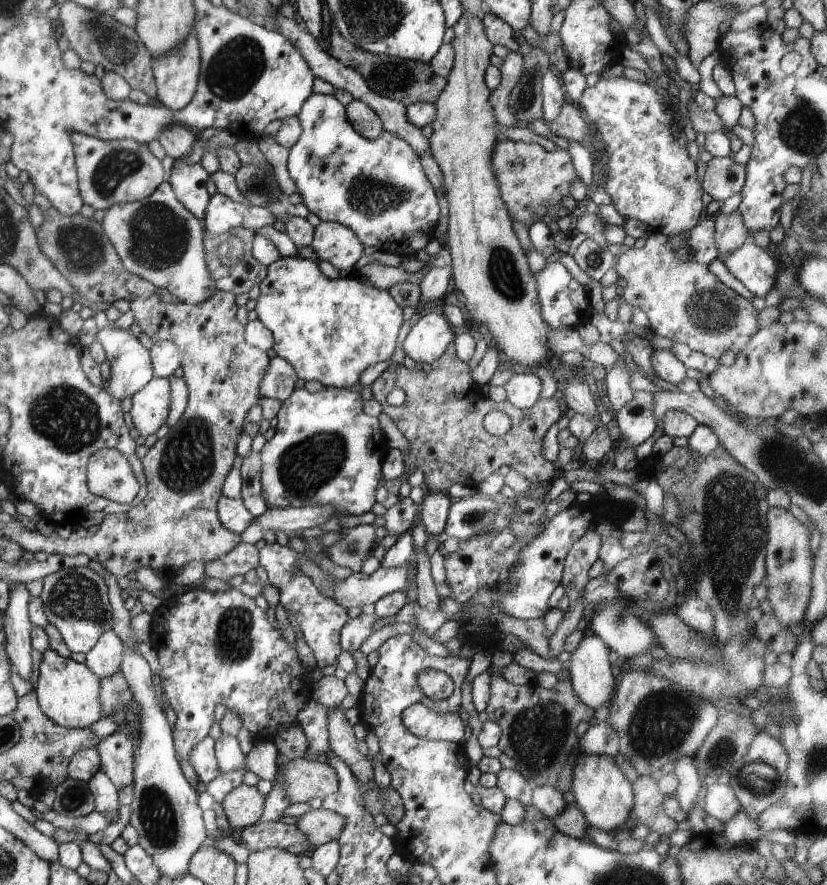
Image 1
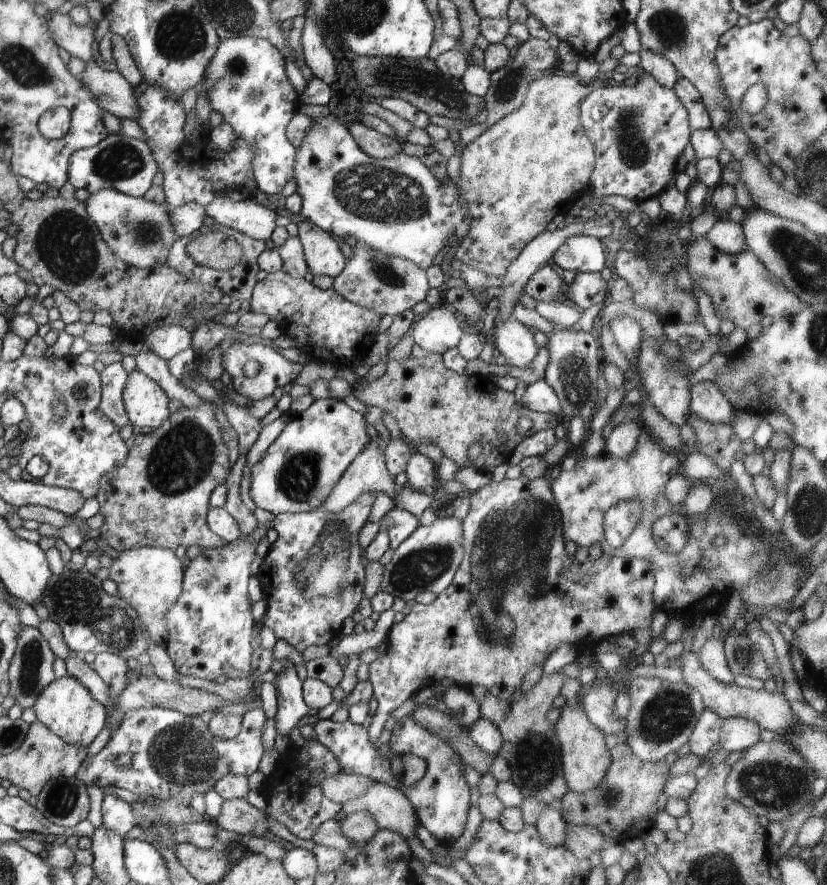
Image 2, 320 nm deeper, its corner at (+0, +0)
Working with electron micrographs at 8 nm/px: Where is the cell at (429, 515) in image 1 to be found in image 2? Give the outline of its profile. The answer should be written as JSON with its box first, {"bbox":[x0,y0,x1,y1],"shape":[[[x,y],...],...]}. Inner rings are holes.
{"bbox":[405,448,438,492],"shape":[[[410,448],[407,461],[405,472],[406,480],[411,484],[410,486],[420,492],[433,492],[438,480],[438,465],[428,456],[419,453],[415,448]]]}

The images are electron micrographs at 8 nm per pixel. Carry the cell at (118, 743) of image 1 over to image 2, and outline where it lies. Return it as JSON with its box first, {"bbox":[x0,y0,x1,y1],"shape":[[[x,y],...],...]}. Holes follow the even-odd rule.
{"bbox":[102,795,137,836],"shape":[[[106,795],[102,801],[103,825],[120,836],[126,836],[137,825],[132,804],[116,795]]]}

